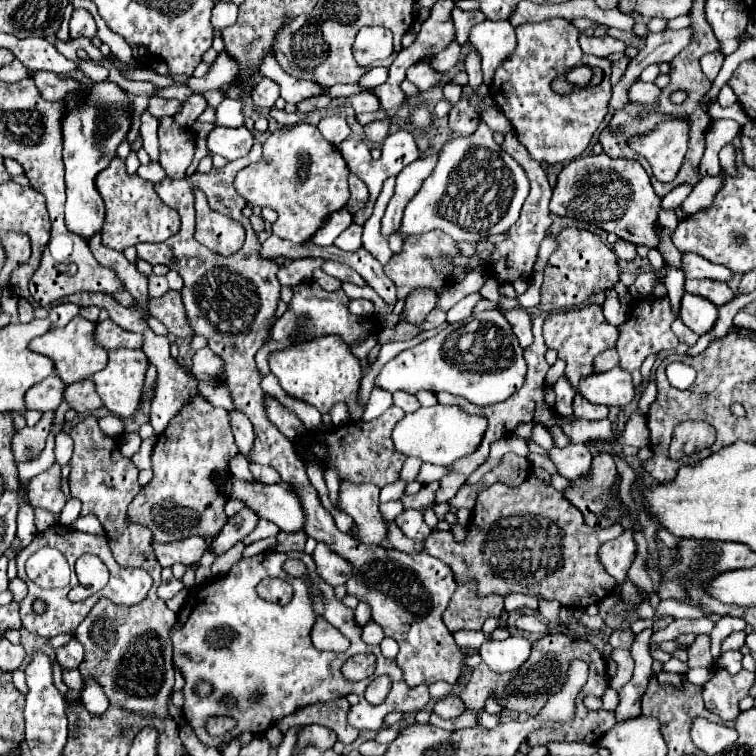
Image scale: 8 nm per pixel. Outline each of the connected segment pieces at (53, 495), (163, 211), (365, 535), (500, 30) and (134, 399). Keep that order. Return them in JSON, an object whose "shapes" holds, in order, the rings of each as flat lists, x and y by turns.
{"shapes":[[[54,463,44,473,32,477,30,483,26,485,26,497,36,499,36,503,30,503,30,505,50,511,54,519,60,519,62,507,66,503,66,495,60,489,60,479,62,479,60,465]],[[120,157,112,159,112,163,100,171,100,175,96,175,96,187,106,203,106,223,102,229,102,243,106,247,122,251,142,242,160,243,178,231,180,217,176,211,162,203,154,191,154,183,144,181,138,175,128,175]],[[340,483,338,491,338,507,346,511,358,525,360,543,374,543,380,545,386,541,386,523,378,511,378,493,380,487,372,483]],[[482,21,470,31,472,47,482,55,484,83,490,85,496,67,516,49,514,27,508,21]],[[110,349,108,351,108,365,92,375,92,381,96,385,96,393,100,395,104,407,126,419,130,415,134,415,134,411,140,405,142,399,142,387,144,387,144,373,148,367,148,359,144,355,144,351,140,349]]]}

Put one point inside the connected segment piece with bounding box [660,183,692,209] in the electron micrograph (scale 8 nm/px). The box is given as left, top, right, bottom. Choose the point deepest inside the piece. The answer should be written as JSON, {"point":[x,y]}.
{"point":[673,200]}

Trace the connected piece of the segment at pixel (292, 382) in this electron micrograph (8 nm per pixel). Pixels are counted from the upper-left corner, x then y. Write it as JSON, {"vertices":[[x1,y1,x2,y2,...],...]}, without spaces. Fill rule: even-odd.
{"vertices":[[322,335,320,339,310,339,304,343,292,343,278,353,268,357,270,371,278,377,280,387,294,399,318,407,320,413,328,413,338,401,350,405,350,417,360,419,364,407,358,405,358,389,362,367,360,361,350,353,350,347,338,335]]}

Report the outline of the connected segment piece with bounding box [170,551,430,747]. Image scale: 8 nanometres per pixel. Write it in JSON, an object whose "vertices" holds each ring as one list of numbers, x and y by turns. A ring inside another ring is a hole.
{"vertices":[[266,551,266,553,260,553,260,555,254,555,254,557,242,557,224,577,220,579,212,579,208,581,206,585,194,585,190,591,188,591,188,599,186,599,186,605,182,607,182,611,178,613,178,619,172,627,172,663,174,663,174,669,178,669,184,677,184,719,186,723,194,729,196,737,208,745,208,747,220,747,220,743,236,737,238,733,252,733,252,735,264,735,266,729,270,725,274,725,276,721,280,721,282,717,294,713,296,709,300,707,306,707,310,703,318,703,318,701,334,701,338,697,346,697,348,693,356,693,360,697,360,703,350,707,348,711,348,723,358,729,358,731,378,731,382,729,384,725,384,717,392,711,400,711,400,713,418,713,420,709,426,707,426,703,430,701,430,695,428,695,428,687,426,685,420,685,420,687,408,687,402,679,402,671,400,667,396,665,394,659,386,659,382,657,380,653,380,647,376,645,366,645,360,637,360,627,356,625,354,621,354,611,344,607,342,601,338,601,334,597,334,589,320,581,318,573,316,573,316,565,312,561,312,557,308,553,278,553,278,551],[288,559,300,559,304,565,306,565,306,577,290,577,286,571,284,571,284,563],[264,577,280,577,284,581,288,581,292,587,294,587,294,597,288,605,274,605,274,603,266,603,264,599,258,597,256,593,256,585,264,579],[310,587,318,589,324,597,324,619,328,623,332,623,344,637,350,639,350,649,346,653,330,653,330,651,318,651,312,641,310,641,310,629,312,629,312,623,316,623,316,611,310,603],[356,653,372,653,376,655,376,675,388,675,392,679,392,689,386,697,386,701,382,705,370,705,366,699,364,699,364,691,368,687,368,683,372,679,364,679,364,681,348,681,344,679,340,667,344,665,344,661],[204,679,204,681,210,681,214,685,214,693,206,699,200,699,196,697,194,693,194,687,196,683],[252,693,262,693,262,701,250,701,250,695],[224,697,230,697,234,701,234,707,228,707,224,703],[210,715,232,715,238,725,236,729,232,729,230,733,222,735,222,737,210,737,204,729,204,723]]}

